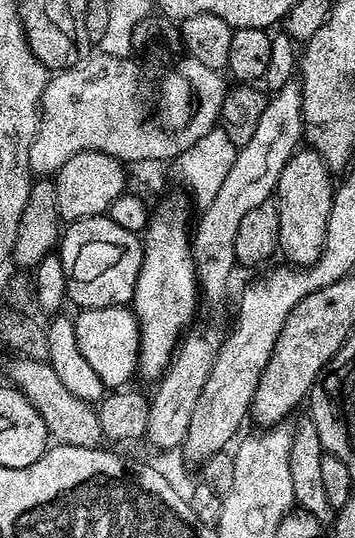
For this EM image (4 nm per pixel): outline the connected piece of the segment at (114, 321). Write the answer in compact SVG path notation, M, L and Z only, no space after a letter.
M128 306L104 307L91 309L90 307L76 312L75 342L79 345L79 353L87 360L91 369L99 373L99 381L103 381L106 388L121 389L132 375L138 374L137 354L141 344L141 330L137 324L137 317Z

